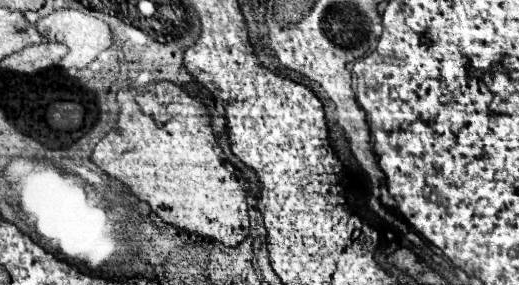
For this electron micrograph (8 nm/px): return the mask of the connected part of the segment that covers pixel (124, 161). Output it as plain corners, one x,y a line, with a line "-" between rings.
155,82
143,88
127,88
117,92
119,120
117,126
97,142
91,152
91,162
105,170
111,178
119,180
133,196
147,202
151,210
165,222
175,228
197,232
209,236
225,246
235,246
247,236
249,216
245,200
245,180
237,170
227,162
223,150
215,142
209,112
203,104
191,98
181,86
171,82

